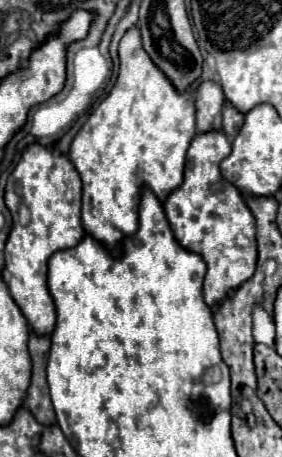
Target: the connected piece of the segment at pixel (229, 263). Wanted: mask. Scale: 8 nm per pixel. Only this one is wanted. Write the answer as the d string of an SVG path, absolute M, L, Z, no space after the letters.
M223 132L197 134L189 146L185 162L185 180L165 200L165 216L171 224L175 240L189 252L199 254L207 264L203 284L205 302L219 304L227 292L245 284L257 266L255 218L243 202L239 190L219 172L219 160L231 154L231 144Z

